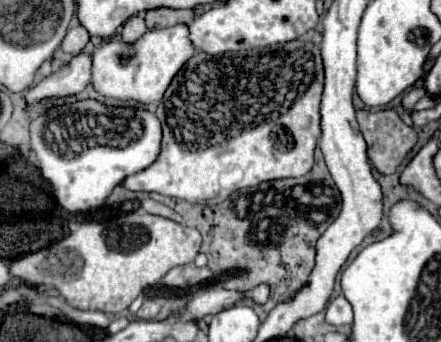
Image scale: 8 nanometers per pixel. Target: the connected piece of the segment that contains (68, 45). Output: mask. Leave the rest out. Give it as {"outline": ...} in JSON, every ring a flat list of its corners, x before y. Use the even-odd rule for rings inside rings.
{"outline":[[74,24,68,30,68,34,64,36,64,40,62,40,62,50,70,52,70,54,78,54,78,52,84,50,84,46,88,44,88,40,90,40,88,30,84,26,80,26,80,24]]}

